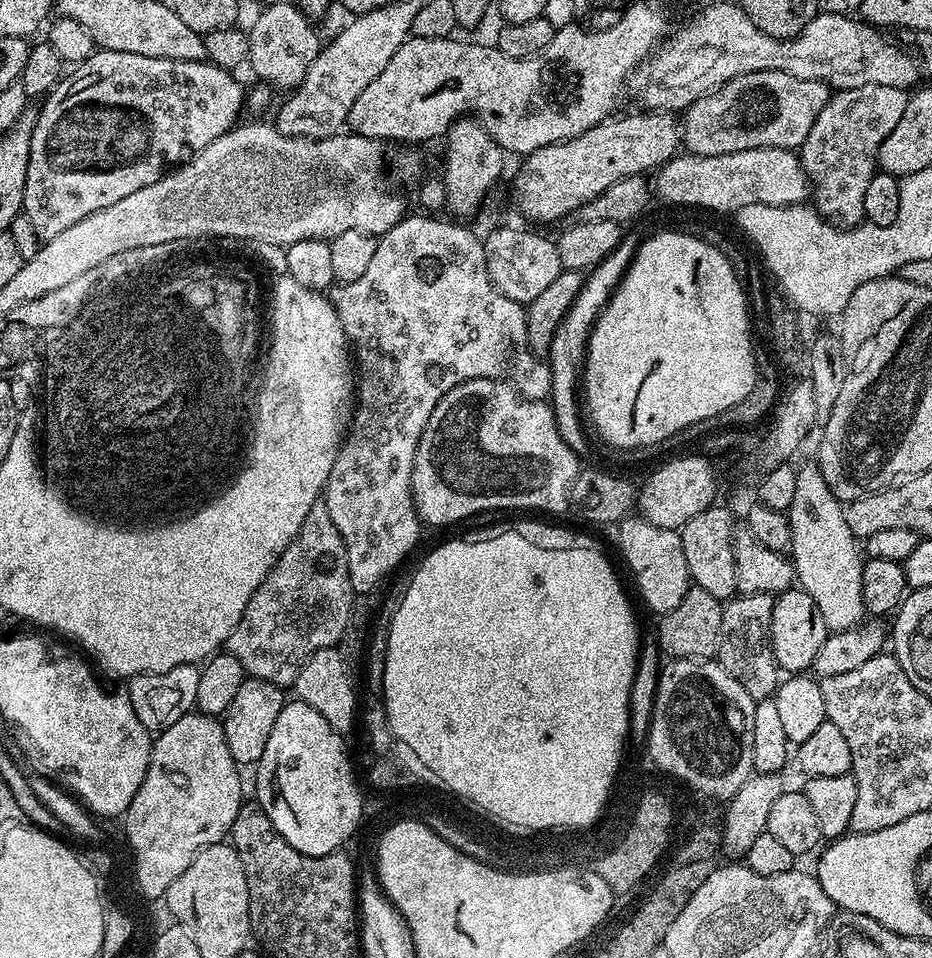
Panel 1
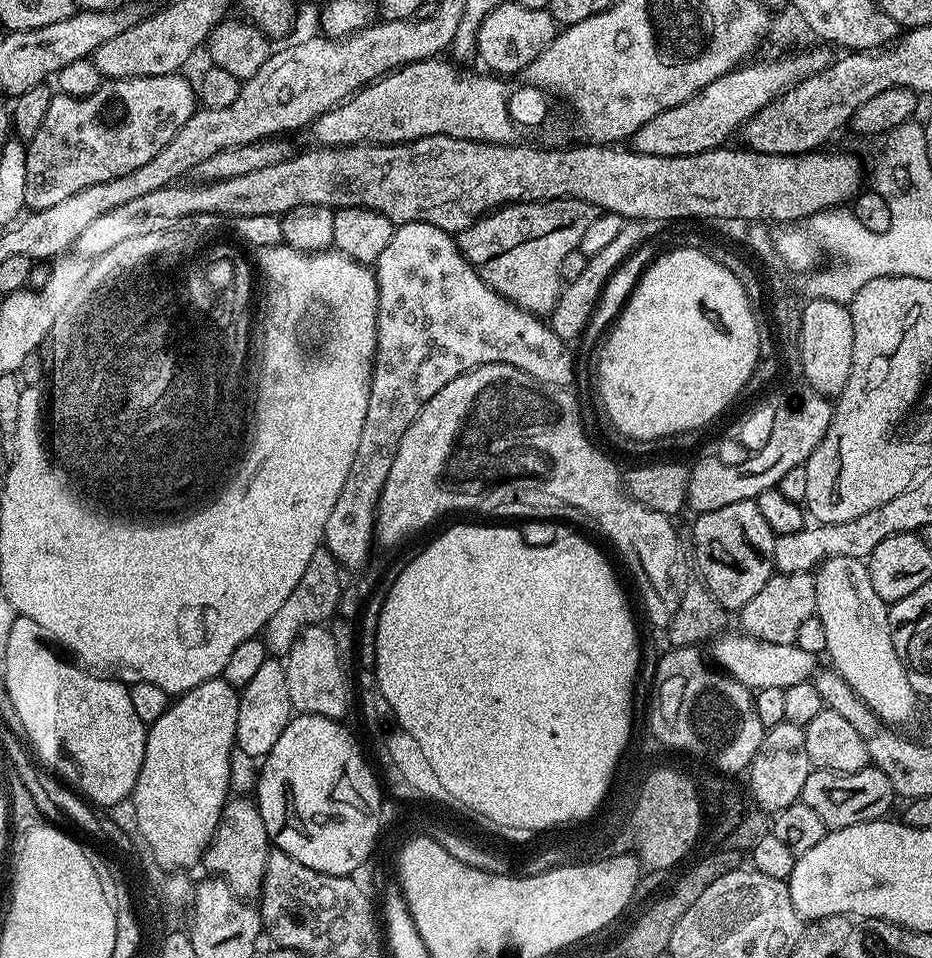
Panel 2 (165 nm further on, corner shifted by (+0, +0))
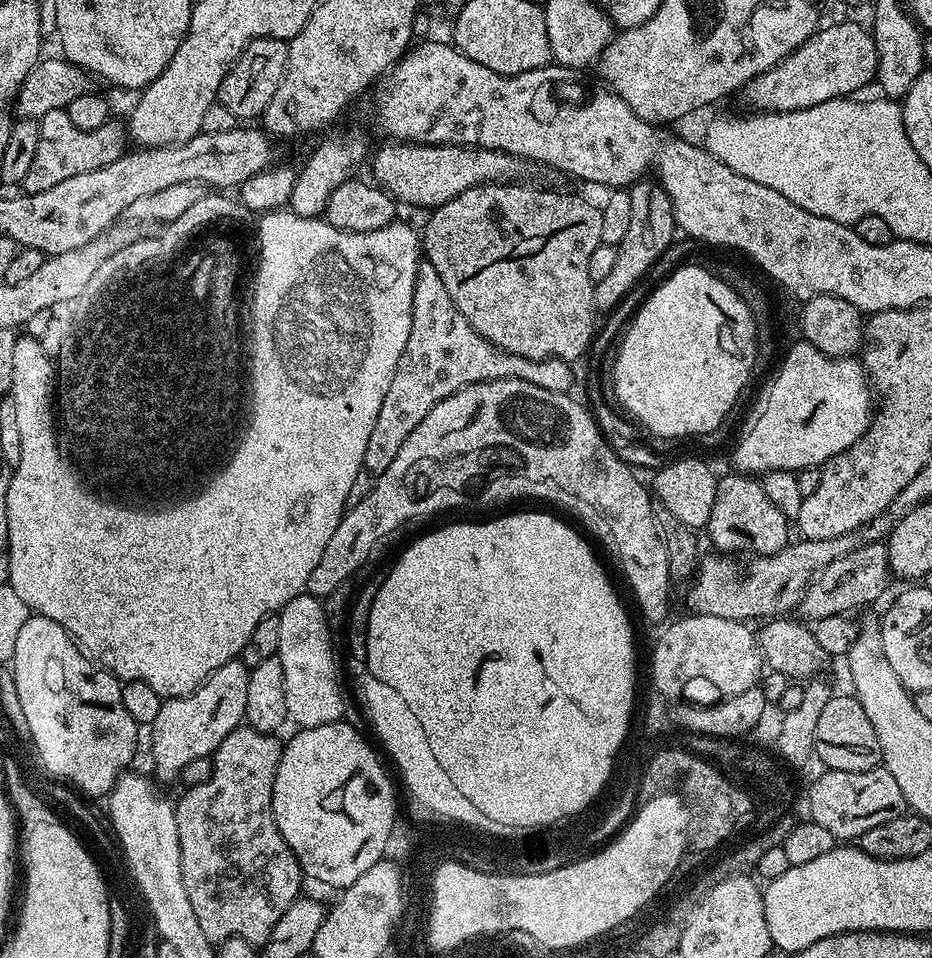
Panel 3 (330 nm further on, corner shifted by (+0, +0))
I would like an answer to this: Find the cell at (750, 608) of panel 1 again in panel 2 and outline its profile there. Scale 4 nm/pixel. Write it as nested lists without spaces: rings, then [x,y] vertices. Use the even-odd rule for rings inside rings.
[[[781,572],[774,574],[746,602],[746,606],[739,609],[740,624],[745,633],[753,636],[755,640],[770,642],[771,644],[794,644],[798,634],[798,626],[806,622],[816,614],[816,577],[812,572],[799,572],[798,574],[786,574]]]

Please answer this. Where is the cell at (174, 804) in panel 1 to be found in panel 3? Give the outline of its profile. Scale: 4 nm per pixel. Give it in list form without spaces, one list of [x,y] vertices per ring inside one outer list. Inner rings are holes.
[[[243,659],[231,660],[222,665],[196,692],[188,696],[174,696],[161,703],[158,718],[154,718],[150,726],[157,781],[175,781],[190,762],[211,756],[233,730],[241,727],[246,710],[249,671],[249,665]]]

